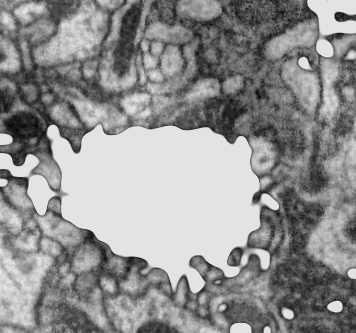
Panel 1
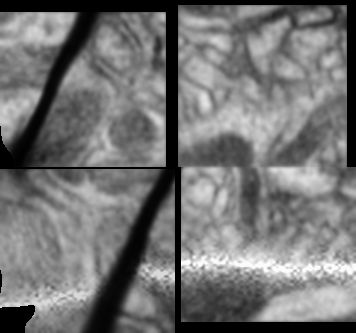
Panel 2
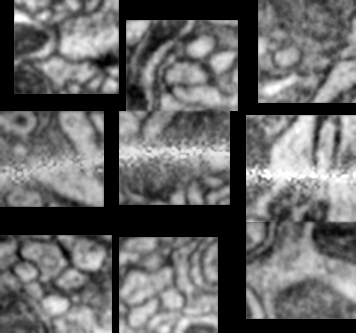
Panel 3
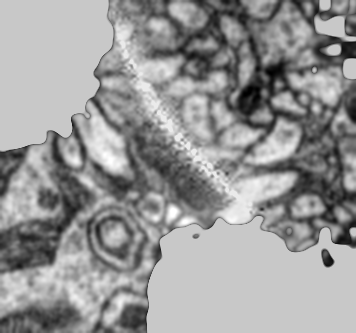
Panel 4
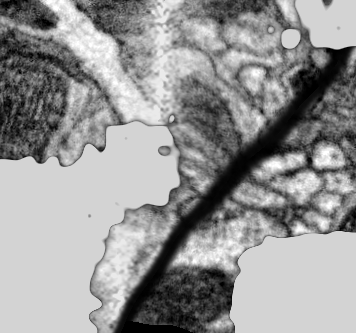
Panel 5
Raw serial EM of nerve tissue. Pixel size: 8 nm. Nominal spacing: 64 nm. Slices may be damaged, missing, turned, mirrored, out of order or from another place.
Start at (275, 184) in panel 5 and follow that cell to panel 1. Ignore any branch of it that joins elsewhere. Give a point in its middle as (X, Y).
(72, 232)

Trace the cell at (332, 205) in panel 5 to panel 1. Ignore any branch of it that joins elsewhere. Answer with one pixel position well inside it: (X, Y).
(46, 246)

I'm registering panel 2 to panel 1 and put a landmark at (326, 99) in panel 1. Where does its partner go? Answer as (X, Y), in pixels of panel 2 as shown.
(93, 267)

